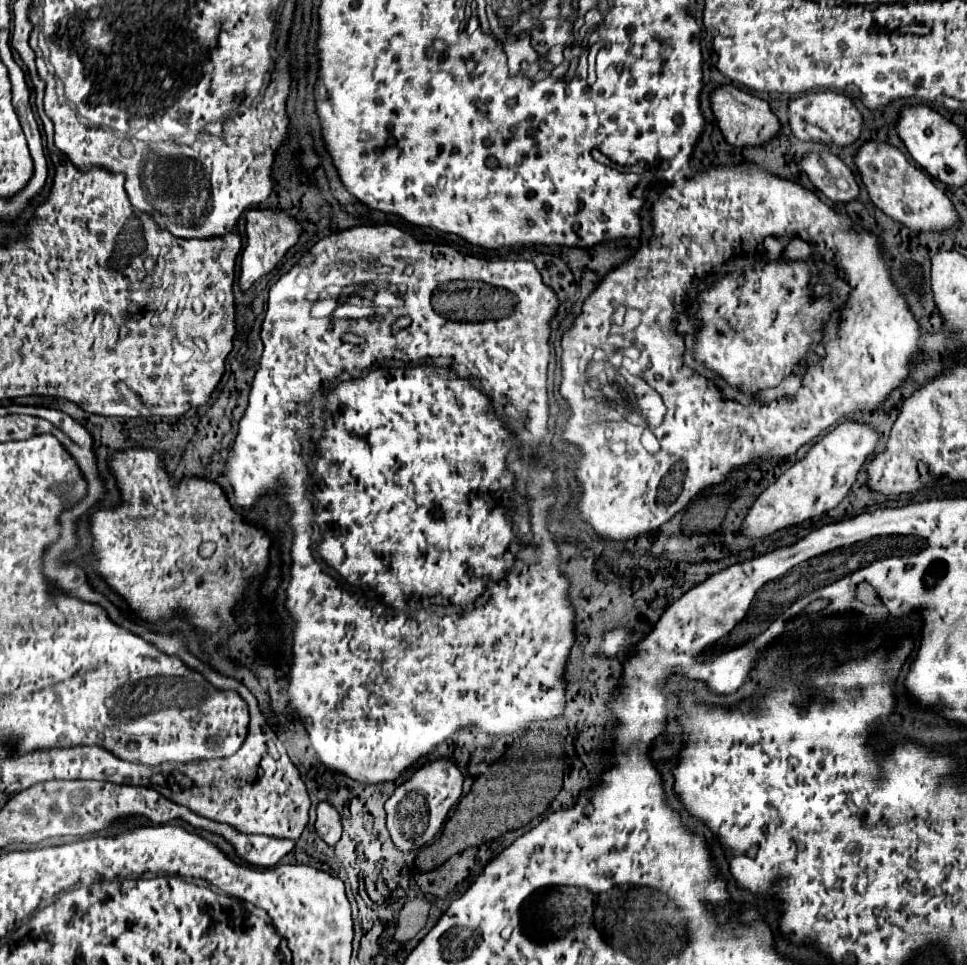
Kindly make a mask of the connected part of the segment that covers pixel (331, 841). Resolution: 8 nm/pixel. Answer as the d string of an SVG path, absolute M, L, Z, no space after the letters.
M328 801L318 803L316 833L330 847L334 847L338 843L340 835L342 835L342 817L340 817L340 813Z

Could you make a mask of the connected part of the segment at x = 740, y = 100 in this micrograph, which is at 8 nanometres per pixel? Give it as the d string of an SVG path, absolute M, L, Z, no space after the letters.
M724 85L712 93L712 109L718 119L718 127L724 139L732 147L760 147L770 141L768 131L780 131L778 117L770 111L764 99L758 99L746 91L736 89L734 85Z

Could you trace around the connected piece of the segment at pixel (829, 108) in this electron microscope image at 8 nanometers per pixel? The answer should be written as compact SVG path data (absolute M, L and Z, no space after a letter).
M834 91L806 93L806 95L798 97L796 101L792 101L788 109L790 109L790 127L792 127L792 133L798 139L802 139L802 141L812 141L810 135L806 133L806 125L808 123L818 125L824 131L828 131L832 135L834 145L840 145L840 147L854 143L860 137L860 133L862 133L862 115L858 113L858 109L852 105L852 101L846 95L840 95L840 93L834 93Z

